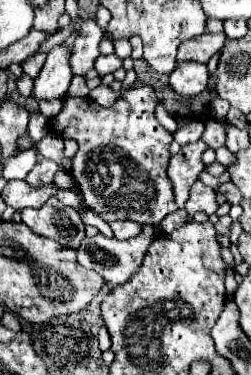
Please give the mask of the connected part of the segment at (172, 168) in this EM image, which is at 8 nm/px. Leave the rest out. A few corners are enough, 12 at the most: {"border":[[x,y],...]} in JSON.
{"border":[[206,144],[182,146],[170,158],[168,178],[178,208],[204,170]]}

